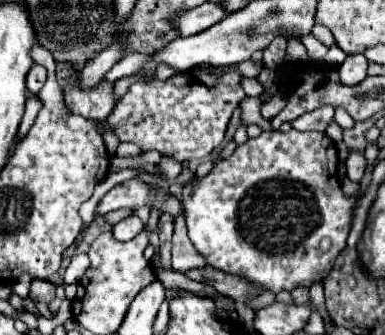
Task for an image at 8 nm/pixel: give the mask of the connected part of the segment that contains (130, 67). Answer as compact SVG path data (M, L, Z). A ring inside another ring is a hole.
M129 53L125 55L117 65L111 67L111 71L105 73L105 77L109 77L109 81L133 75L137 71L141 71L149 61L153 59L153 55L143 55L143 53Z

